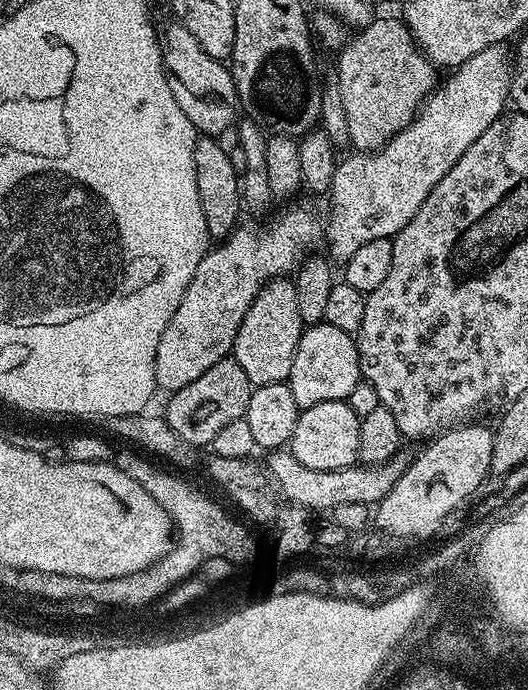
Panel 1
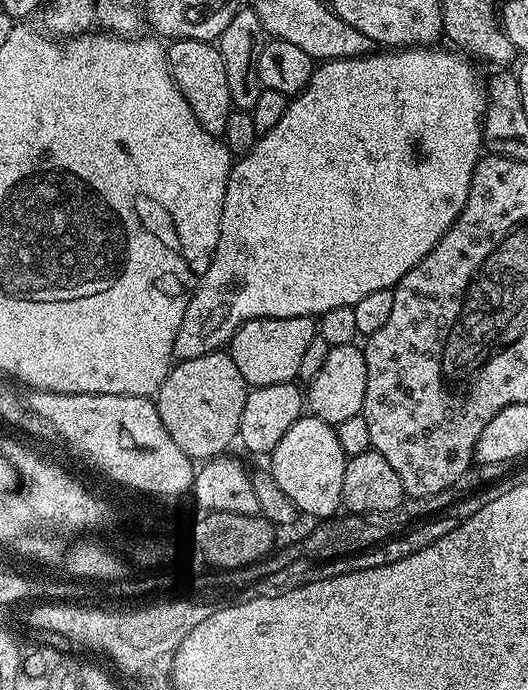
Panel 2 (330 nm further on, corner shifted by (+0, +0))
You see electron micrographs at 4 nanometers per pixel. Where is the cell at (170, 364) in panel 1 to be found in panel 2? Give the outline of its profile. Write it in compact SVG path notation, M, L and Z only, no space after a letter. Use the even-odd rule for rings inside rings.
M408 46L403 50L377 50L366 56L326 60L313 67L308 84L289 99L286 114L282 114L278 126L263 133L255 146L232 165L222 206L218 246L206 274L186 306L186 314L182 314L182 326L178 326L172 347L175 361L202 358L202 354L221 351L235 332L254 318L316 318L320 313L338 306L350 308L362 302L366 294L374 294L374 290L395 288L411 268L418 266L418 262L434 250L436 243L446 230L450 230L464 209L472 175L482 155L481 121L484 119L486 84L483 79L480 81L475 68L477 65L471 59L465 58L459 51L451 51L443 52L440 46Z

